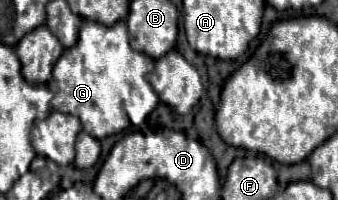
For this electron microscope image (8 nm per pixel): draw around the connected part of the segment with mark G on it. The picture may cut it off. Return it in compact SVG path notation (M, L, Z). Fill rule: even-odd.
M85 20L79 30L77 44L67 48L55 64L51 82L47 86L55 94L49 102L53 106L51 111L75 114L81 120L83 130L87 130L87 134L93 138L99 138L101 148L101 138L117 134L131 124L139 126L159 104L159 98L147 80L151 70L153 58L129 46L125 20L119 20L113 26Z

